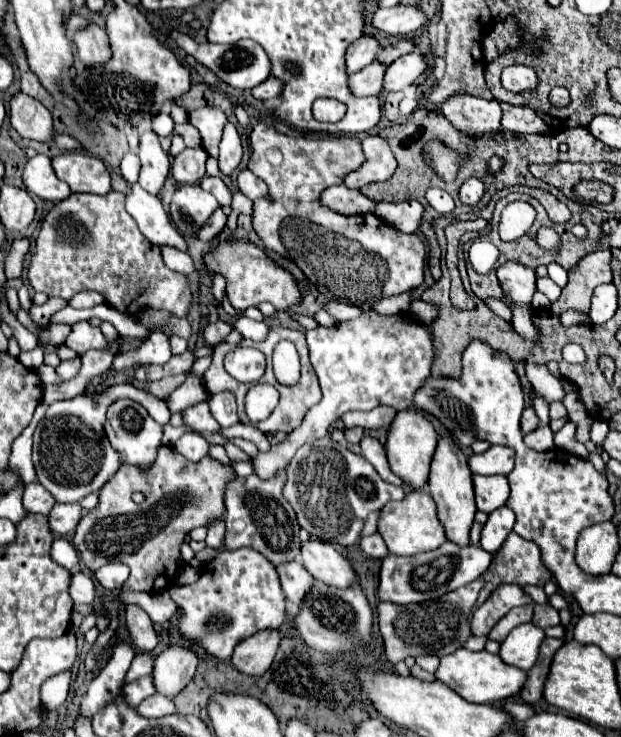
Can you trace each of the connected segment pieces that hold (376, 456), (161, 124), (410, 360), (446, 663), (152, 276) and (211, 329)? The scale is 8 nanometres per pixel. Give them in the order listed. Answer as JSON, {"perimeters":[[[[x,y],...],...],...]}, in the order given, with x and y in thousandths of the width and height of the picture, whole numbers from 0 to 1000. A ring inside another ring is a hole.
{"perimeters":[[[[586,593],[580,598],[580,607],[583,607],[583,617],[602,631],[602,636],[609,639],[609,645],[625,653],[625,655],[634,655],[634,658],[647,658],[651,653],[644,653],[644,647],[638,647],[625,631],[625,623],[622,623],[622,615],[618,615],[618,607],[599,596],[599,593]]],[[[261,151],[258,156],[251,156],[251,159],[245,161],[245,175],[248,175],[248,180],[251,180],[258,189],[274,186],[277,178],[280,178],[280,164],[277,164],[277,159],[274,159],[271,153]]],[[[602,419],[586,422],[573,433],[544,436],[535,444],[499,446],[493,449],[493,460],[522,539],[493,560],[490,574],[473,582],[457,601],[409,620],[409,639],[422,650],[441,647],[448,636],[464,631],[480,607],[499,596],[522,593],[535,571],[560,558],[596,558],[609,550],[628,550],[638,558],[660,555],[667,536],[692,512],[702,482],[696,446],[686,446],[657,427],[612,427]]],[[[738,881],[728,889],[718,889],[709,894],[709,905],[702,910],[702,919],[718,927],[728,938],[744,943],[750,951],[760,954],[802,954],[808,948],[818,948],[824,943],[834,943],[844,932],[844,924],[850,921],[850,910],[828,908],[824,902],[805,897],[802,889],[792,889],[786,883],[754,883]]],[[[177,259],[174,265],[138,265],[116,262],[103,273],[90,275],[71,294],[64,319],[55,332],[55,346],[45,362],[45,381],[55,395],[68,395],[74,400],[90,400],[100,406],[113,406],[126,395],[158,395],[167,400],[171,414],[187,419],[190,425],[209,427],[219,433],[235,419],[267,422],[280,430],[296,433],[309,417],[309,392],[303,376],[296,370],[277,368],[267,362],[261,351],[261,332],[242,330],[222,311],[219,300],[200,281],[203,265],[193,259]]],[[[351,433],[345,438],[335,438],[335,444],[329,446],[329,460],[335,468],[354,468],[370,455],[370,449],[374,444],[364,436]]]]}

